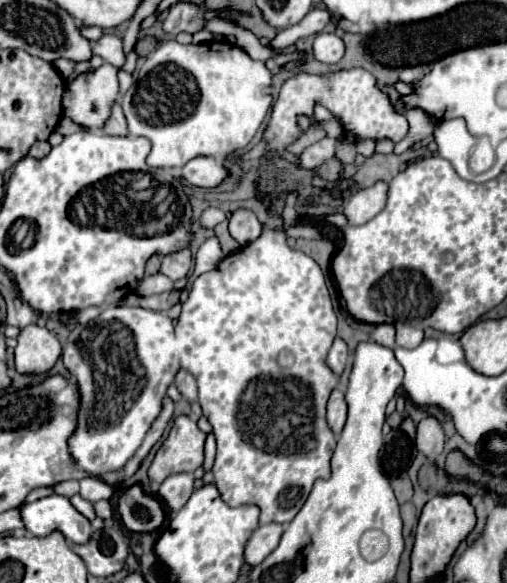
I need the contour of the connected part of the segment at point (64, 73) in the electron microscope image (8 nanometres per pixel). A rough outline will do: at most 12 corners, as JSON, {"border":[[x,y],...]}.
{"border":[[55,59],[53,67],[63,79],[69,79],[75,71],[75,61]]}

